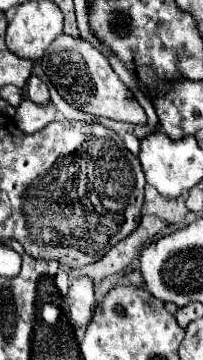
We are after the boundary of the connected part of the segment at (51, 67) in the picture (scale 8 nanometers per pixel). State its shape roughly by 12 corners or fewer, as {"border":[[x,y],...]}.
{"border":[[61,34],[41,66],[73,108],[147,122],[87,40]]}

